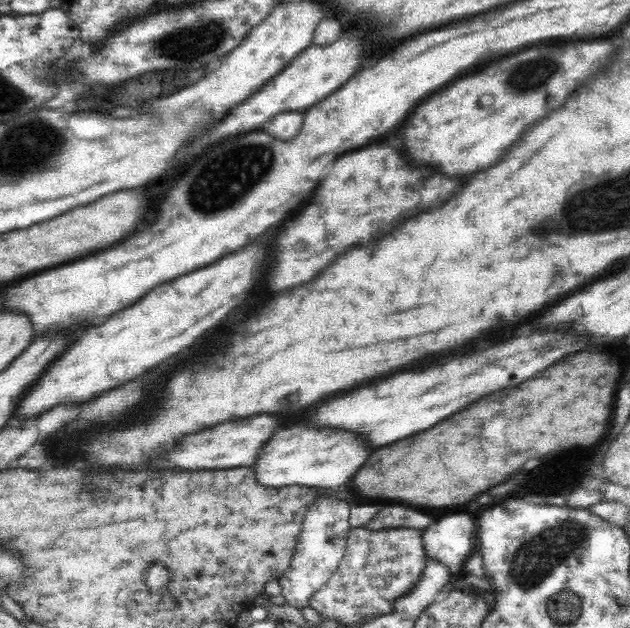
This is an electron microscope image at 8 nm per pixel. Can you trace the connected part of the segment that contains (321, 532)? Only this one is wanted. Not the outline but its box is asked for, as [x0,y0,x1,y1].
[280,496,351,608]

